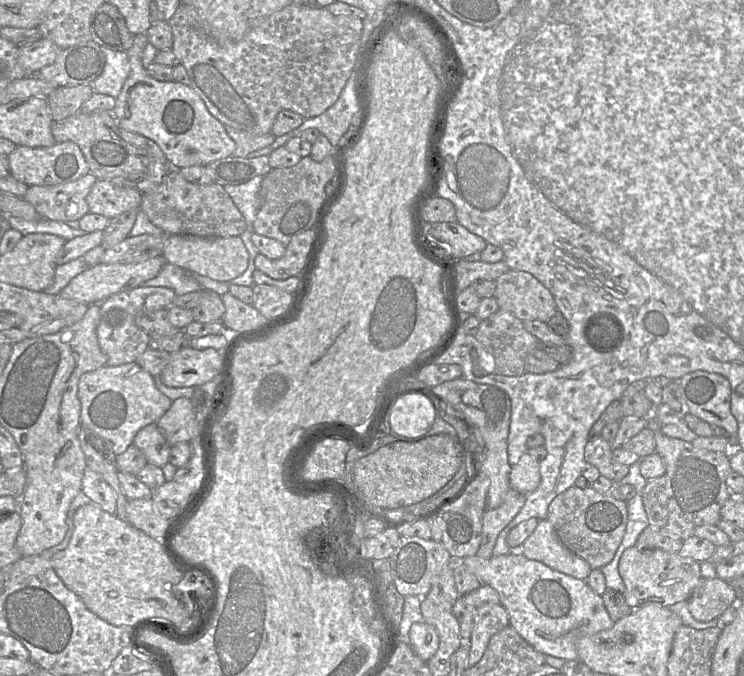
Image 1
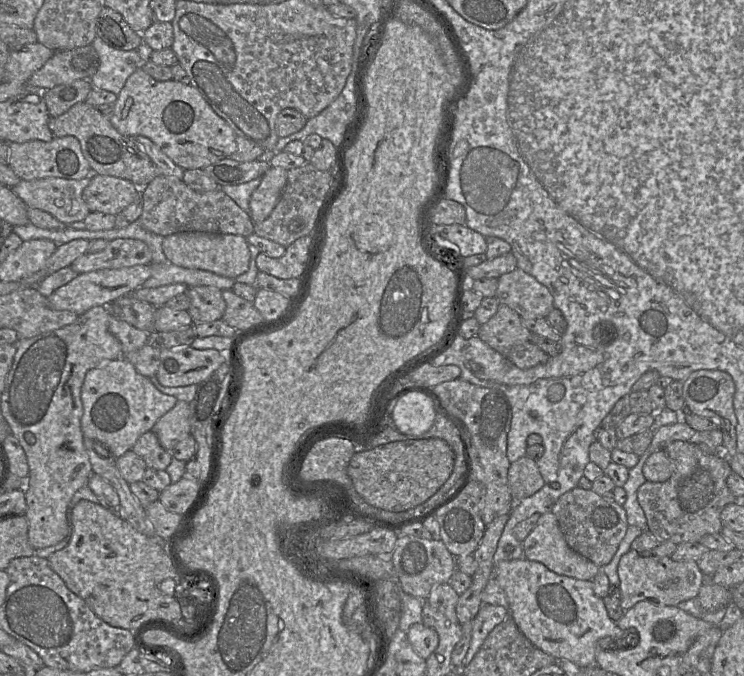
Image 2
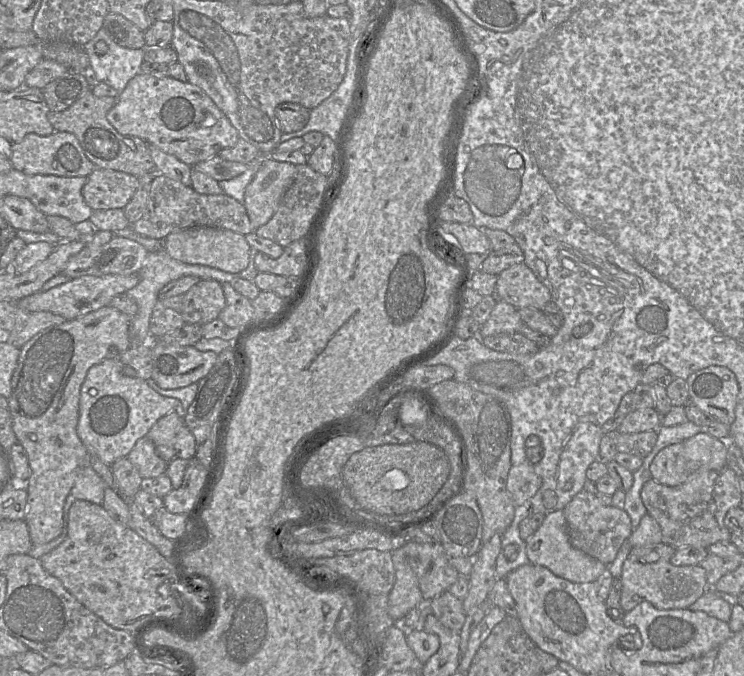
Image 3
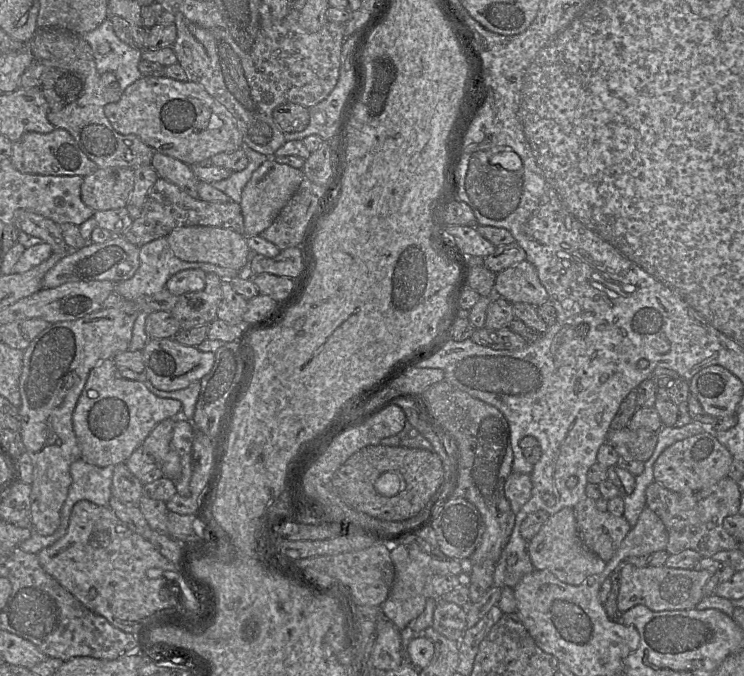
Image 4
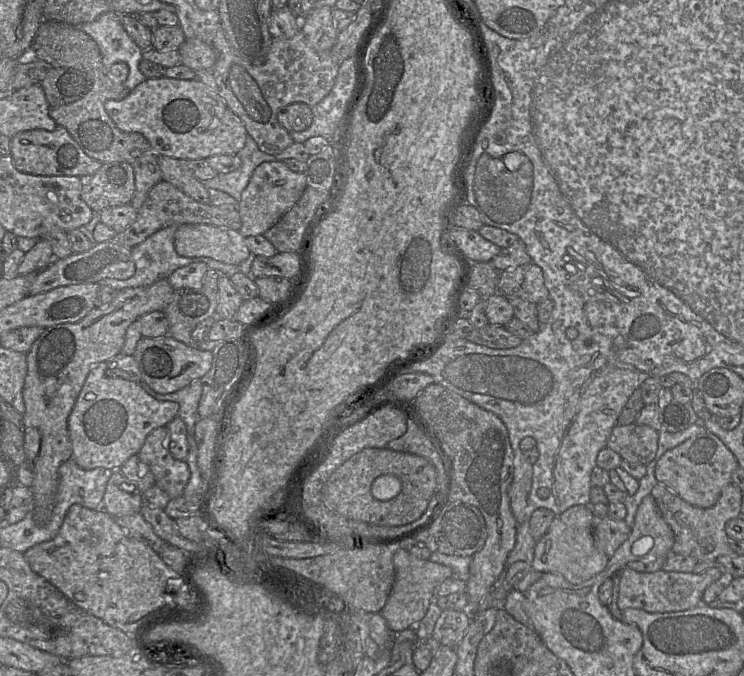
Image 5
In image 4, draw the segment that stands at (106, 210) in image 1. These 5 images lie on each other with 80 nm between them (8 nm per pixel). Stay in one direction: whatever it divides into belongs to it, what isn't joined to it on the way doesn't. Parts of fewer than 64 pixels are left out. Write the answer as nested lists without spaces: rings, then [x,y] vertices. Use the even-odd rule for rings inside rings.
[[[127,167],[98,168],[83,178],[81,199],[94,212],[124,208],[133,188],[133,169]]]

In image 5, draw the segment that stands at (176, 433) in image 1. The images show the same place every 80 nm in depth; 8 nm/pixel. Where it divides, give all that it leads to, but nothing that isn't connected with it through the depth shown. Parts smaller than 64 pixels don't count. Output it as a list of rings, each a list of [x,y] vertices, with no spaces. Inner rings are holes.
[[[167,427],[154,429],[147,436],[138,456],[152,471],[156,486],[170,499],[175,499],[182,496],[190,471],[185,461],[175,459],[167,449],[167,434]]]

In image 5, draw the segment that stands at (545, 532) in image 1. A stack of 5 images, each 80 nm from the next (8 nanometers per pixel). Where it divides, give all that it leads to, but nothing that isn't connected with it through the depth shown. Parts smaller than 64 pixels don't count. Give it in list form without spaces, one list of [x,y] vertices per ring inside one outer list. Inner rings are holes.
[[[584,505],[572,506],[555,515],[547,532],[536,542],[532,564],[524,561],[511,564],[506,574],[507,583],[513,588],[531,570],[560,574],[572,584],[580,584],[601,572],[606,567],[609,557],[595,546],[593,519],[591,506]]]

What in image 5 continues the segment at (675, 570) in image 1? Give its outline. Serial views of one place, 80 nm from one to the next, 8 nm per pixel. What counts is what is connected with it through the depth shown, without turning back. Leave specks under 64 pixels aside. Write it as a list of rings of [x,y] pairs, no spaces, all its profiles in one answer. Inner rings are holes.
[[[629,567],[621,570],[618,608],[642,609],[650,613],[676,612],[695,608],[702,602],[704,590],[722,573],[723,568],[711,568],[704,572],[676,572],[663,569],[654,572],[639,572]]]

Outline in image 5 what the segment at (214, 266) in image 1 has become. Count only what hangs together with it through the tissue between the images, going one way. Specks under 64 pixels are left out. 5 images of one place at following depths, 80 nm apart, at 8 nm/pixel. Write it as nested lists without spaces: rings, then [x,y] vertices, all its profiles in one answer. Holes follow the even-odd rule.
[[[204,224],[179,226],[174,247],[181,257],[206,257],[232,265],[239,265],[250,254],[239,231]]]

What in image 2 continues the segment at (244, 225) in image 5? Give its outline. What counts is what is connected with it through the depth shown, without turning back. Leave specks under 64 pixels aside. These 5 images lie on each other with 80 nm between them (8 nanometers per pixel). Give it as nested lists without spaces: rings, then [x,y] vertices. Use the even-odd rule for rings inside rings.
[[[270,167],[262,176],[260,185],[253,191],[249,207],[254,223],[264,221],[276,206],[287,183],[287,170]]]

